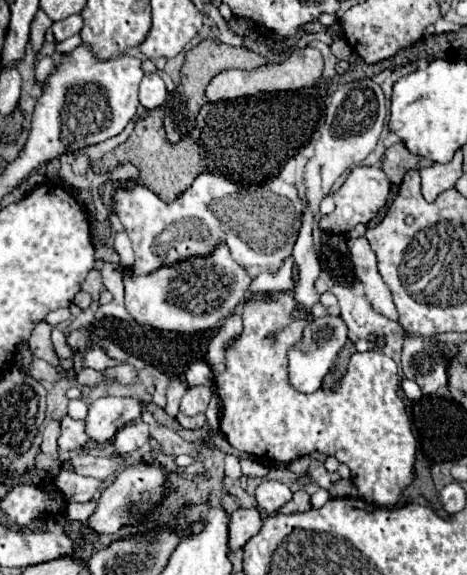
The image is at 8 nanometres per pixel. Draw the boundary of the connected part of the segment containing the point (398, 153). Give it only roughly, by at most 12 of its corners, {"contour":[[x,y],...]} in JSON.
{"contour":[[402,143],[388,147],[382,171],[400,185],[406,171],[430,167]]}

